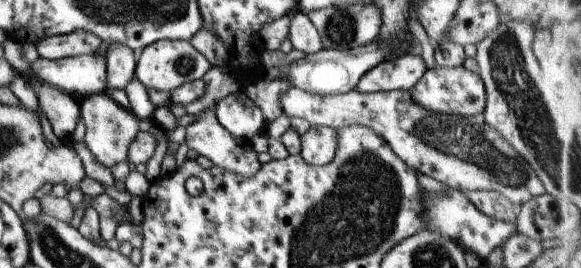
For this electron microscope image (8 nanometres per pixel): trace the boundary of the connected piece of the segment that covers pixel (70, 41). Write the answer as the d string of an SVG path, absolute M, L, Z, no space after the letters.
M74 31L73 33L46 37L35 44L39 58L48 60L89 55L100 51L102 46L104 46L104 41L88 31Z

